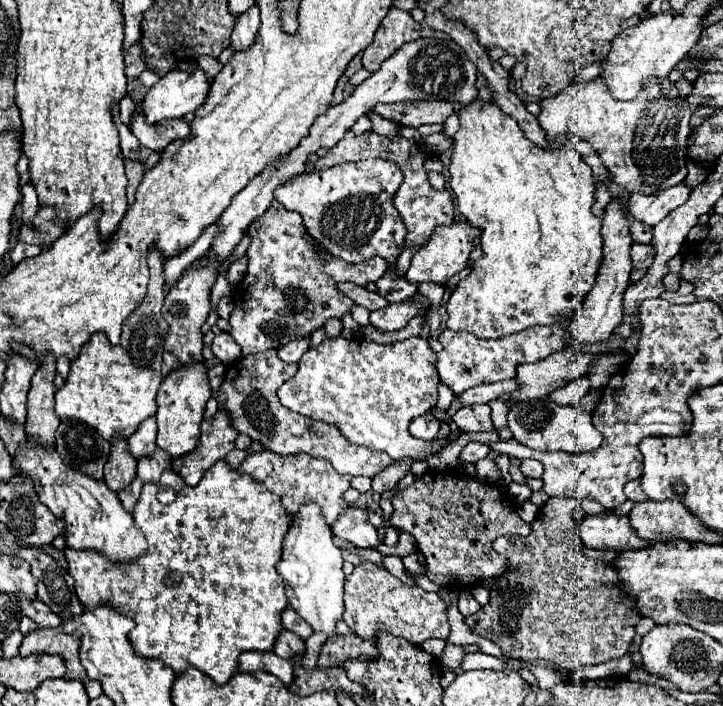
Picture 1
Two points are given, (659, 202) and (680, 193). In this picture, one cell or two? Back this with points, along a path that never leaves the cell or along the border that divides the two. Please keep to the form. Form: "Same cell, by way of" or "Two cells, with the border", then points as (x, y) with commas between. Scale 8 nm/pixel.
Same cell, by way of (669, 192)

